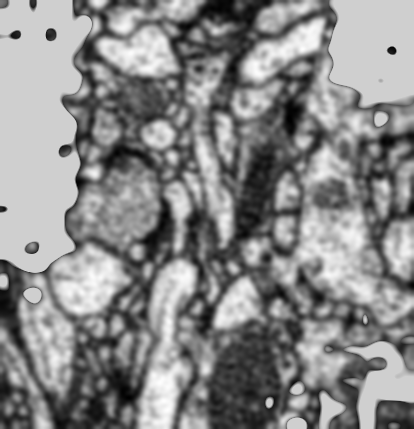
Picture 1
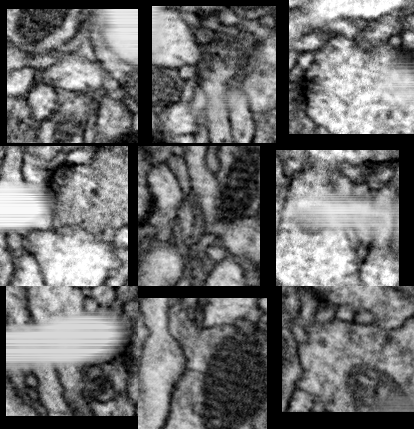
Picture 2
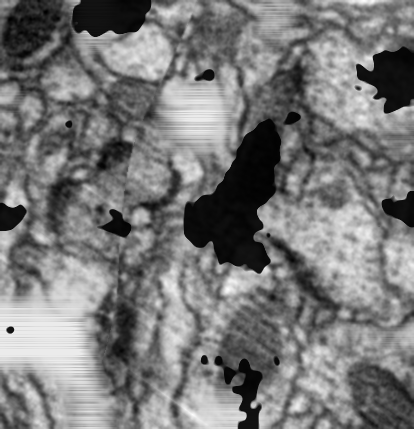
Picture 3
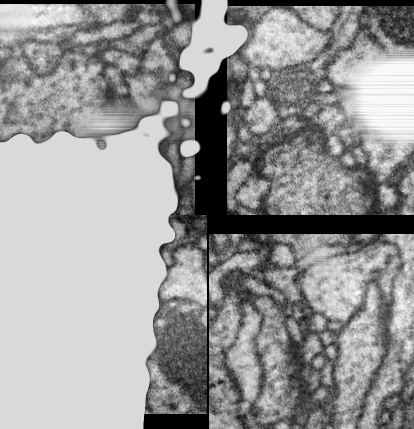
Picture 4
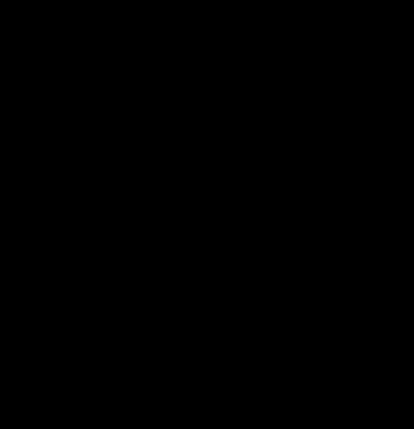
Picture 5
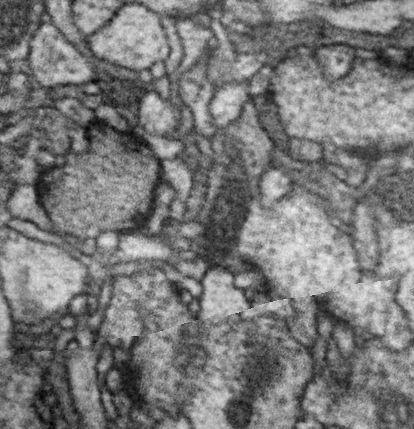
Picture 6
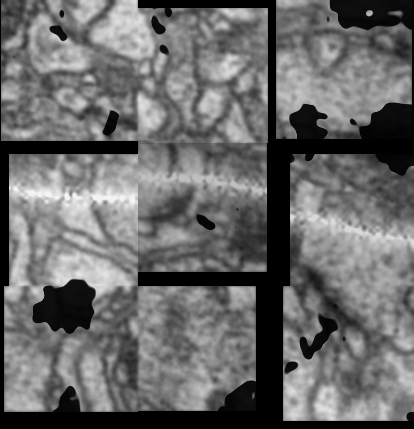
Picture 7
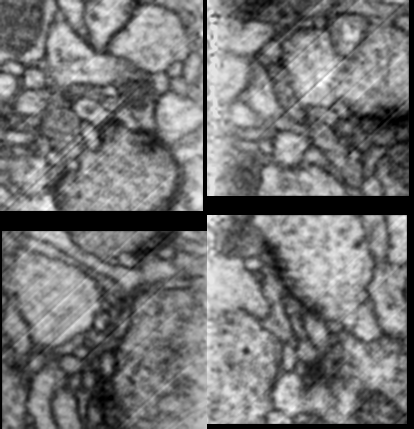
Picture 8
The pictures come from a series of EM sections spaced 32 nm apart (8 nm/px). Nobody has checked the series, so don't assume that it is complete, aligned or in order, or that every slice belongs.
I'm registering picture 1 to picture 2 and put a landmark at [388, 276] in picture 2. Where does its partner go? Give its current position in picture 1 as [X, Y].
[406, 250]

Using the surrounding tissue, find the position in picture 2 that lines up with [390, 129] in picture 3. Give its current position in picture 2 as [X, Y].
[368, 155]

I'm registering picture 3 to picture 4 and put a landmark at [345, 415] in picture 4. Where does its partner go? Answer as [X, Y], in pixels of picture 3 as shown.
[63, 415]

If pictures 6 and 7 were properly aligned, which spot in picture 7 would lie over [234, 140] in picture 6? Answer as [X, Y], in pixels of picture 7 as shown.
[221, 139]

